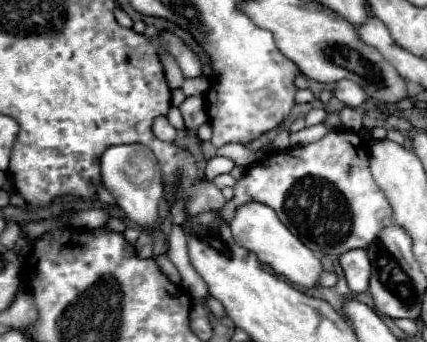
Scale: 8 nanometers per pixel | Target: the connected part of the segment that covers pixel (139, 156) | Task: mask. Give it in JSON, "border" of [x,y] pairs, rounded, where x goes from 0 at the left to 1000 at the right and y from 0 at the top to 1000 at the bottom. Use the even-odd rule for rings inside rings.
{"border":[[[262,424],[234,459],[239,541],[258,558],[276,605],[323,658],[356,658],[370,635],[370,588],[379,576],[379,506],[361,447],[337,424]]]}

